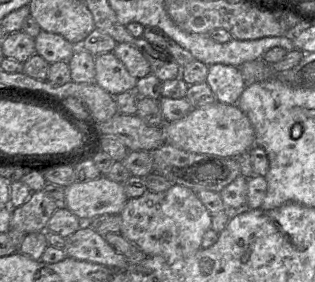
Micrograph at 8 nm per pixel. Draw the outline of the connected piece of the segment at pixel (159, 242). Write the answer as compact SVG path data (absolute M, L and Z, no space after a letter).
M174 184L163 192L147 190L140 197L129 198L119 215L120 233L127 240L147 256L160 255L166 261L183 259L198 251L212 220L212 215L196 192L180 184Z

